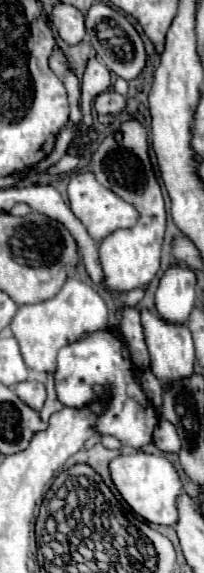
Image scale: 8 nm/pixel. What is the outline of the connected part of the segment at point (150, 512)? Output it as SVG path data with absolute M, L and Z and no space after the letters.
M136 451L130 455L118 455L110 461L110 477L122 499L146 521L158 525L174 525L178 519L176 497L182 493L182 485L174 465L162 455L150 455L144 451Z

